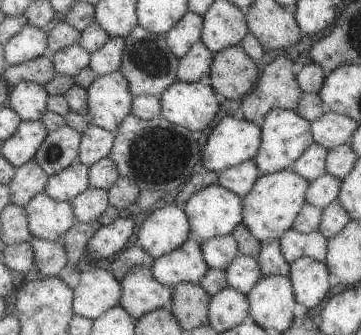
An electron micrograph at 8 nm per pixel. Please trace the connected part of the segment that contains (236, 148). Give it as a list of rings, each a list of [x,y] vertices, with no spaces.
[[[226,115],[212,127],[202,149],[199,166],[219,173],[253,159],[260,143],[260,126]]]

